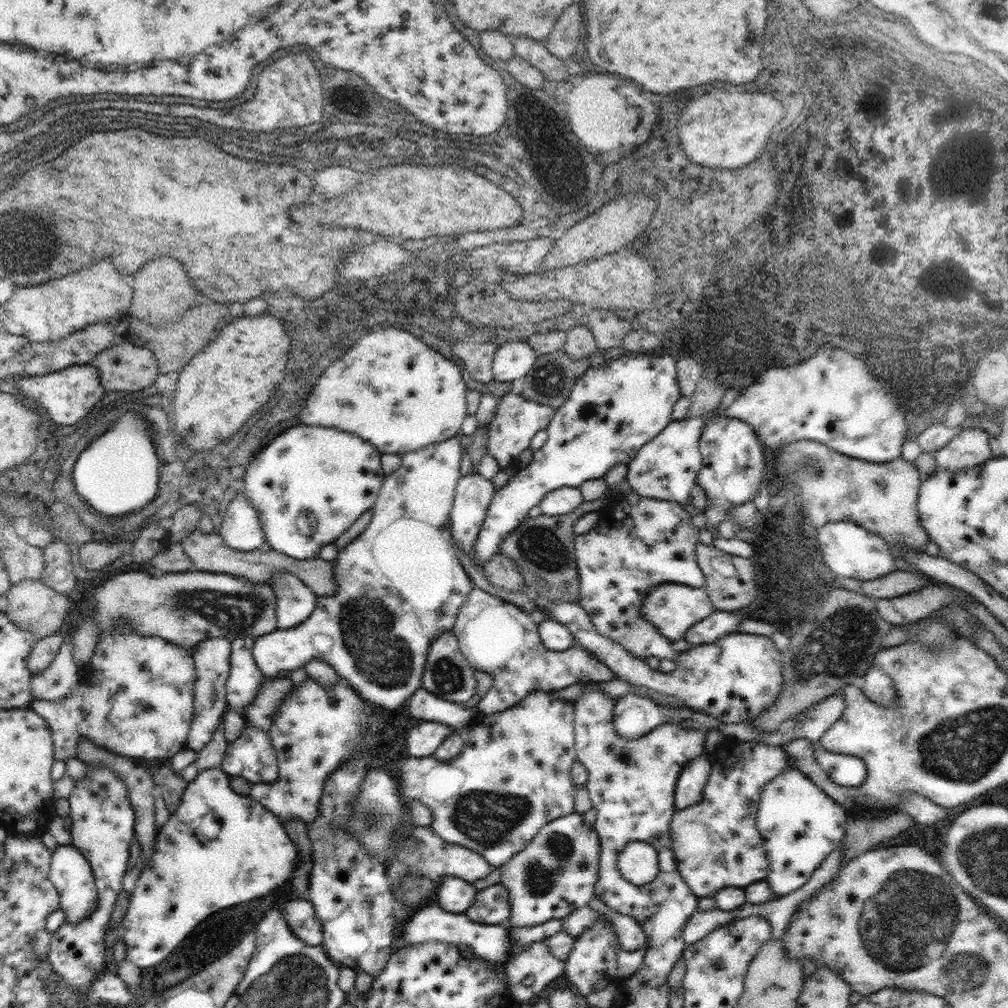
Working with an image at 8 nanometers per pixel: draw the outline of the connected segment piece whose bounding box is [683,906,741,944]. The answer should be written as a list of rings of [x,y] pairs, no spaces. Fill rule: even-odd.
[[[741,906],[735,908],[735,910],[721,910],[721,908],[705,910],[705,908],[697,908],[697,912],[693,912],[691,918],[683,926],[683,940],[685,940],[685,944],[699,942],[701,938],[709,936],[713,930],[721,928],[723,924],[733,922],[737,910],[741,910]]]

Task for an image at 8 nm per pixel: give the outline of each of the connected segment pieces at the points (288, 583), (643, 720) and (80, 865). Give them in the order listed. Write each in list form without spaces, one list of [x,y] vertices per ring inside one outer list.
[[[273,572],[265,582],[275,594],[275,618],[277,628],[293,628],[311,616],[317,608],[317,594],[305,586],[293,572]]]
[[[625,694],[613,702],[615,732],[623,740],[641,740],[653,728],[673,724],[675,718],[669,712],[645,696]]]
[[[57,846],[51,852],[49,880],[53,882],[53,886],[59,894],[59,906],[65,912],[67,922],[81,922],[95,908],[97,888],[95,888],[93,870],[91,870],[91,864],[87,862],[87,858],[75,846]]]

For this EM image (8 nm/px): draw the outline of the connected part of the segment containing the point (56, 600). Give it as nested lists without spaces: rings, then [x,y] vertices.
[[[21,580],[19,584],[13,584],[7,592],[5,592],[5,598],[7,598],[7,608],[3,610],[7,614],[7,618],[21,626],[23,630],[31,630],[33,634],[37,634],[37,638],[47,638],[47,636],[53,636],[61,622],[63,622],[63,616],[67,614],[67,596],[61,596],[61,594],[55,594],[55,590],[47,588],[41,580]]]

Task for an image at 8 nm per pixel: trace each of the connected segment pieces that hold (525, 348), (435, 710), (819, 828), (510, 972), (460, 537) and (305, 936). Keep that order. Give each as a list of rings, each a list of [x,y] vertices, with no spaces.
[[[527,340],[505,342],[493,356],[493,376],[497,382],[511,382],[523,378],[535,364],[537,354]]]
[[[417,688],[417,692],[405,700],[407,716],[411,724],[421,724],[421,722],[437,722],[437,724],[447,724],[449,728],[461,728],[473,710],[463,710],[461,704],[453,704],[449,700],[441,700],[431,692],[425,692],[423,688]]]
[[[785,768],[781,776],[775,776],[763,784],[753,826],[759,832],[761,846],[767,856],[769,870],[765,882],[769,884],[773,898],[779,900],[799,890],[811,878],[815,868],[823,864],[827,854],[839,848],[845,840],[847,816],[845,808],[815,786],[809,776],[799,770]]]
[[[545,940],[525,944],[525,948],[509,956],[503,966],[511,996],[521,1004],[533,1002],[551,980],[565,972],[565,962],[553,958]]]
[[[471,472],[457,480],[451,506],[451,540],[461,554],[467,554],[471,562],[483,570],[483,562],[475,554],[475,540],[485,520],[487,506],[493,500],[497,486],[491,480],[485,480],[481,474]]]
[[[303,898],[303,900],[291,900],[289,904],[283,906],[283,916],[287,920],[289,930],[303,940],[309,946],[321,946],[323,944],[323,926],[319,918],[315,916],[313,904]]]

